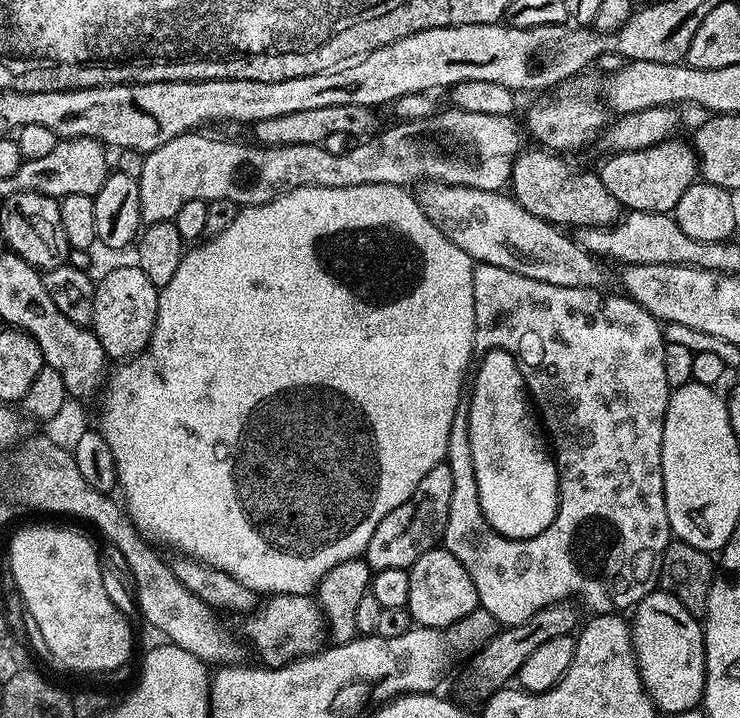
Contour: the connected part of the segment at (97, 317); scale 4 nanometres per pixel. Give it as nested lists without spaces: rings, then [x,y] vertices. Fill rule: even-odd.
[[[139,266],[132,268],[112,268],[96,284],[96,293],[92,299],[92,323],[90,325],[95,332],[98,342],[102,342],[102,350],[108,356],[109,361],[123,362],[132,359],[150,342],[152,331],[158,318],[158,298],[159,291],[146,278],[146,274]]]

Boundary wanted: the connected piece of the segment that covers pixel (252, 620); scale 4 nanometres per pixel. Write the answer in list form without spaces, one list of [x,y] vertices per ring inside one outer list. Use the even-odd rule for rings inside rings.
[[[269,595],[254,612],[247,613],[243,639],[260,655],[259,663],[269,668],[278,668],[292,660],[313,656],[321,651],[329,639],[328,621],[320,609],[320,601],[311,595]]]

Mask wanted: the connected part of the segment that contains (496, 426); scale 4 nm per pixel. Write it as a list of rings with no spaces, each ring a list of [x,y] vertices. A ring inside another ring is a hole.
[[[495,348],[479,360],[470,380],[472,401],[466,404],[478,502],[495,532],[511,540],[529,540],[542,534],[556,517],[560,505],[556,461],[514,354]]]

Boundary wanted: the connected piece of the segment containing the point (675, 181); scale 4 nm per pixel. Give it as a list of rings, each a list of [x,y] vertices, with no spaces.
[[[681,138],[663,140],[660,144],[650,146],[646,150],[633,152],[617,152],[609,155],[608,160],[598,174],[602,178],[602,186],[618,198],[618,202],[634,212],[667,212],[675,209],[678,198],[686,194],[690,185],[698,180],[698,157],[695,147]]]

